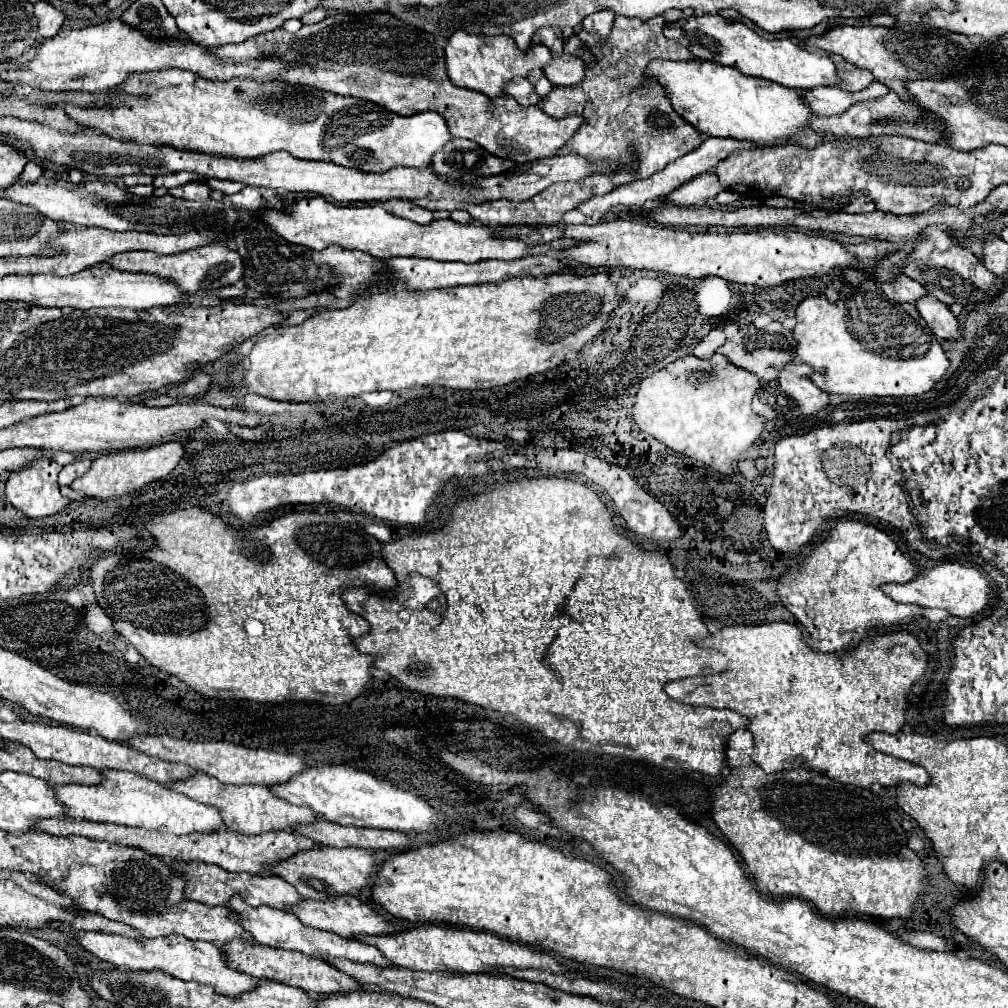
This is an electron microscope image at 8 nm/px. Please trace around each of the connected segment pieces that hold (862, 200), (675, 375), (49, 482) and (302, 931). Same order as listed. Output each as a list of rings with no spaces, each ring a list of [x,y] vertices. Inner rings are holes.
[[[868,196],[856,198],[856,200],[846,208],[846,212],[850,212],[850,214],[862,214],[862,212],[872,212],[872,210],[876,210],[876,206],[874,206],[874,202],[872,202]]]
[[[714,354],[710,360],[700,360],[696,356],[684,356],[668,364],[666,368],[658,370],[656,374],[644,378],[638,384],[638,394],[636,394],[636,404],[632,408],[632,416],[642,432],[664,442],[674,452],[694,458],[702,462],[704,466],[710,466],[716,472],[732,476],[736,460],[746,450],[752,448],[752,444],[756,442],[756,438],[760,436],[764,428],[764,418],[754,414],[750,408],[752,396],[758,392],[758,388],[760,388],[760,382],[754,374],[748,374],[746,370],[732,366],[722,354]]]
[[[40,458],[36,462],[30,462],[28,466],[24,466],[18,472],[10,472],[10,478],[6,482],[6,498],[8,502],[18,508],[20,512],[24,512],[28,518],[44,518],[44,516],[52,516],[56,512],[60,512],[64,506],[70,504],[68,498],[64,498],[60,494],[60,486],[58,486],[58,472],[62,470],[60,464],[56,464],[50,458]]]
[[[238,896],[230,898],[228,908],[232,910],[232,914],[238,916],[242,928],[258,944],[272,946],[272,948],[284,948],[284,950],[298,950],[298,952],[302,952],[306,956],[322,958],[322,960],[328,960],[328,958],[346,958],[346,960],[352,960],[352,962],[370,962],[370,964],[376,964],[380,968],[390,968],[392,966],[392,964],[388,964],[388,960],[384,960],[384,956],[380,954],[380,950],[376,950],[372,946],[366,946],[366,944],[362,944],[358,940],[352,940],[352,938],[340,938],[338,934],[316,930],[312,926],[304,926],[292,912],[278,910],[278,908],[272,908],[272,906],[258,906],[258,908],[254,908],[254,906],[246,904]]]

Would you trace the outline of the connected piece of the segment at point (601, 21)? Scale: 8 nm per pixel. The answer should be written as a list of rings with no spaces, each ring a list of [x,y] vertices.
[[[600,10],[600,12],[584,18],[584,30],[594,32],[600,38],[606,38],[610,34],[612,22],[614,22],[614,12],[612,10]]]

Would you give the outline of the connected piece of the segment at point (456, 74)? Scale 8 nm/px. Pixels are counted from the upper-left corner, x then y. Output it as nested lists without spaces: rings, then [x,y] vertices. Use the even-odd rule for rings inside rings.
[[[456,30],[446,44],[446,70],[448,78],[460,86],[470,88],[476,92],[482,92],[490,98],[496,98],[502,94],[502,84],[516,78],[516,76],[528,76],[530,70],[542,68],[552,60],[550,50],[542,44],[536,44],[522,52],[516,42],[512,42],[510,36],[482,36],[482,34],[468,34],[464,30]]]

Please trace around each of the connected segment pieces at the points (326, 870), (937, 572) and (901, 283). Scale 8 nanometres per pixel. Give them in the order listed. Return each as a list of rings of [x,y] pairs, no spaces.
[[[314,848],[306,852],[298,852],[284,862],[278,862],[270,870],[274,876],[284,878],[286,882],[292,882],[292,886],[298,890],[302,898],[314,898],[314,900],[328,900],[330,896],[340,894],[354,894],[360,892],[360,888],[368,886],[372,882],[374,874],[374,858],[364,848]]]
[[[944,562],[938,564],[924,574],[918,574],[914,580],[906,584],[886,584],[882,590],[896,602],[904,604],[918,604],[924,608],[942,608],[952,616],[958,618],[974,618],[986,610],[986,604],[990,600],[990,588],[986,586],[986,578],[974,570],[960,566],[956,562]]]
[[[900,274],[894,282],[884,282],[882,290],[894,302],[910,302],[910,304],[914,304],[918,298],[926,296],[924,286],[920,286],[916,280],[908,278],[904,274]]]

